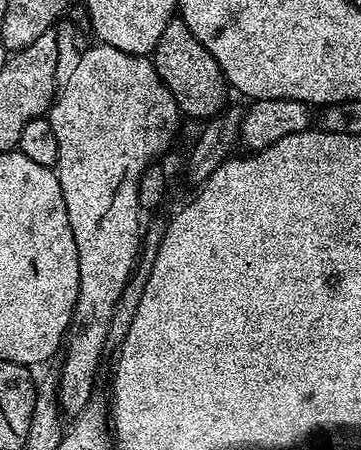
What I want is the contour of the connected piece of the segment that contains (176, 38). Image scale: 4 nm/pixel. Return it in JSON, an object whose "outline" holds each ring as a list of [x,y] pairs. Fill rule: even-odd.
{"outline":[[[180,19],[172,20],[168,27],[164,27],[164,35],[156,43],[152,60],[160,79],[172,91],[172,99],[176,99],[179,114],[190,117],[202,117],[209,119],[217,117],[228,105],[226,93],[228,94],[228,82],[222,73],[222,68],[212,59],[212,55],[188,31],[186,24]]]}

